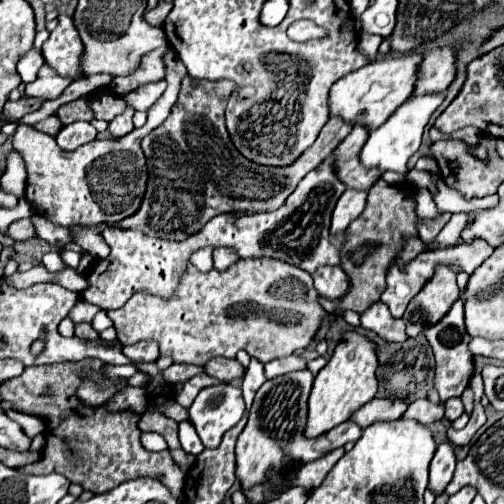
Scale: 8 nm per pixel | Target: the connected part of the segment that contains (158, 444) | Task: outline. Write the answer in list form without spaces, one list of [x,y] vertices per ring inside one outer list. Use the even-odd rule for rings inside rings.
[[[146,432],[146,434],[142,434],[140,442],[142,442],[142,446],[144,446],[146,450],[150,450],[150,452],[160,452],[160,450],[166,450],[166,448],[168,448],[168,446],[166,446],[166,440],[164,440],[160,434],[156,434],[156,432]]]

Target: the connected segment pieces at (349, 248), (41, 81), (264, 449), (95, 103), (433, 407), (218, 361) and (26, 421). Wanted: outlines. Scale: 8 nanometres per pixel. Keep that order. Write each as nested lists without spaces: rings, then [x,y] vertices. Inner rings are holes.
[[[378,180],[370,192],[368,192],[368,204],[364,212],[348,226],[346,230],[346,244],[342,246],[340,260],[342,260],[342,270],[348,272],[352,278],[352,288],[344,300],[329,300],[319,296],[320,306],[326,312],[332,312],[336,306],[342,310],[354,310],[362,314],[368,306],[380,300],[382,290],[386,288],[386,268],[398,256],[402,250],[402,244],[408,236],[416,236],[416,212],[414,212],[414,200],[412,200],[410,188],[396,188],[386,184],[384,180]]]
[[[44,64],[38,72],[38,78],[30,84],[26,84],[26,96],[38,96],[38,98],[58,98],[64,88],[70,84],[72,80],[62,78],[62,74],[58,74],[52,66]]]
[[[306,368],[306,370],[298,370],[298,372],[290,372],[272,380],[266,380],[262,384],[262,388],[256,392],[250,416],[248,416],[248,424],[242,430],[242,434],[238,436],[236,442],[236,476],[242,482],[242,488],[250,488],[256,484],[266,484],[266,472],[272,466],[274,470],[286,470],[286,466],[298,466],[300,462],[308,464],[320,456],[324,456],[326,452],[344,446],[346,442],[356,442],[362,434],[362,428],[358,424],[354,424],[352,420],[342,422],[340,426],[332,428],[328,434],[320,436],[320,438],[306,438],[304,436],[304,426],[306,426],[306,416],[308,416],[308,394],[314,382],[314,374]],[[326,438],[328,446],[322,450],[318,440]]]
[[[98,90],[94,94],[92,100],[88,100],[92,112],[94,112],[94,118],[100,118],[100,120],[112,120],[114,116],[118,116],[122,110],[124,110],[124,100],[108,90]]]
[[[428,398],[416,400],[416,402],[412,402],[412,404],[408,406],[404,418],[414,418],[414,420],[418,420],[420,424],[432,424],[432,422],[444,418],[444,402],[434,404],[434,402],[430,402]]]
[[[212,358],[210,362],[206,362],[204,366],[204,372],[208,376],[214,376],[218,380],[226,380],[226,382],[232,382],[232,380],[240,380],[244,376],[244,368],[240,366],[238,360],[226,360],[226,358]]]
[[[8,410],[6,414],[8,414],[14,422],[18,422],[18,424],[20,424],[20,428],[22,428],[30,438],[34,438],[36,434],[40,434],[40,432],[44,430],[44,422],[42,422],[40,418],[36,418],[36,416],[20,414],[20,412],[14,412],[14,410]]]

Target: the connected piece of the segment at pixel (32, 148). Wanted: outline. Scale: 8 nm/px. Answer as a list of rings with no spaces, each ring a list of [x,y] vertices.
[[[170,48],[166,52],[166,82],[168,88],[164,90],[162,98],[154,102],[154,106],[147,111],[147,121],[138,130],[122,138],[108,138],[108,140],[92,140],[84,144],[80,150],[64,152],[56,144],[54,136],[42,134],[32,126],[20,124],[14,134],[14,150],[22,156],[28,174],[28,188],[26,198],[36,208],[36,214],[50,218],[50,222],[60,226],[92,226],[92,224],[118,224],[122,218],[132,216],[146,192],[148,182],[148,168],[146,158],[140,148],[142,139],[156,129],[170,114],[174,100],[178,98],[180,80],[186,76],[186,68]]]

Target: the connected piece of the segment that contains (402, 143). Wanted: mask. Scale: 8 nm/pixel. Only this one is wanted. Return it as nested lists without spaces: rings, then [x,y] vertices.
[[[438,92],[438,94],[424,94],[424,96],[412,96],[408,98],[406,106],[400,106],[394,112],[394,118],[390,118],[390,122],[386,122],[386,126],[382,126],[382,130],[374,130],[370,132],[368,142],[364,144],[362,152],[360,152],[360,160],[366,168],[380,168],[382,172],[386,170],[394,170],[398,174],[406,174],[406,162],[408,158],[418,150],[420,140],[422,140],[422,132],[430,120],[430,116],[434,114],[434,110],[442,104],[446,92]]]

